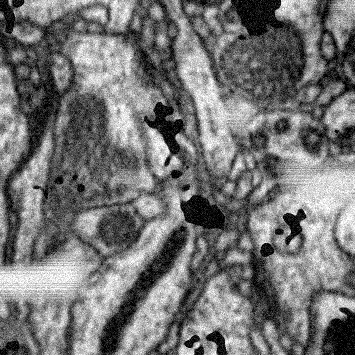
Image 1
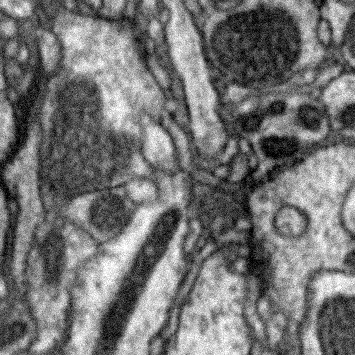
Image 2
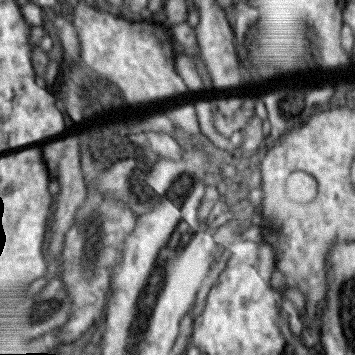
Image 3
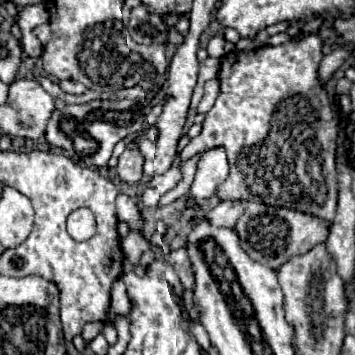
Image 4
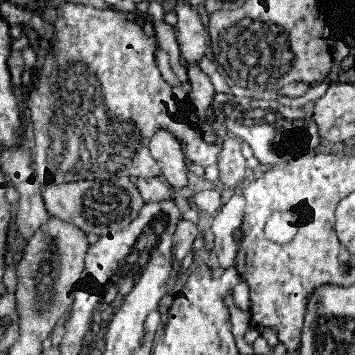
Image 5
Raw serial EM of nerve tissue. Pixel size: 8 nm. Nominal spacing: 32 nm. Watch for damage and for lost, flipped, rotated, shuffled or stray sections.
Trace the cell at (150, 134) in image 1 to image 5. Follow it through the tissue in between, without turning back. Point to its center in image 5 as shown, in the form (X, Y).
(165, 148)

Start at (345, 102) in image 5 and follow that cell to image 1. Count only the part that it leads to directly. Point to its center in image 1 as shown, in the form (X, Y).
(350, 125)

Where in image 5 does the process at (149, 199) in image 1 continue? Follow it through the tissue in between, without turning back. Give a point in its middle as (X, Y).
(153, 190)

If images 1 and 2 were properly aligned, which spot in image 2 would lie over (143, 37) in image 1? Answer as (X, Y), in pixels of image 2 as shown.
(137, 25)

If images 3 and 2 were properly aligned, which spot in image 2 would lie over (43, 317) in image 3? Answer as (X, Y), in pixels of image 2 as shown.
(6, 343)

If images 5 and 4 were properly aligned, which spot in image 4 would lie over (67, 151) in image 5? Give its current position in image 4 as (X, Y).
(305, 176)

